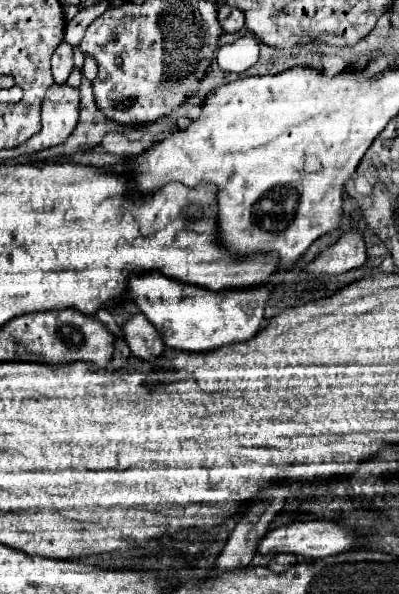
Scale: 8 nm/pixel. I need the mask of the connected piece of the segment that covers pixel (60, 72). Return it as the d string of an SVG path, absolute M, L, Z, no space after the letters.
M62 43L52 55L54 83L58 83L58 85L66 83L66 79L68 79L72 69L74 69L74 65L72 65L72 47L68 43Z

